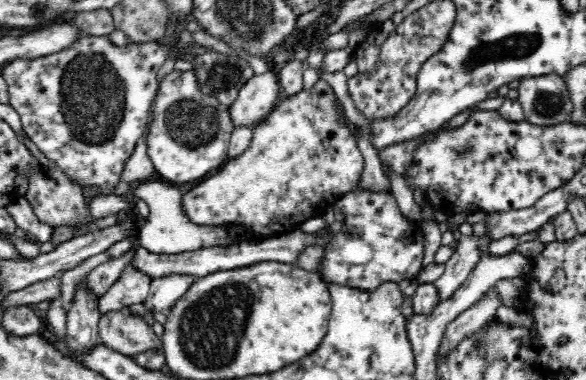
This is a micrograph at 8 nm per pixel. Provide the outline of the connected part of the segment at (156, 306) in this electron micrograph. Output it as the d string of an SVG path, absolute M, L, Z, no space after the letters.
M171 273L161 278L152 278L144 305L151 312L167 312L187 293L196 280L192 275Z

